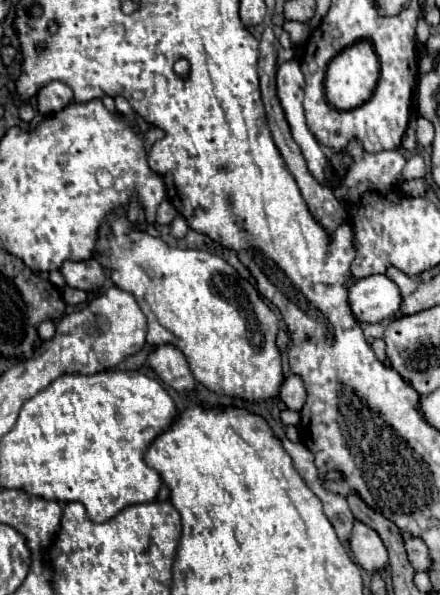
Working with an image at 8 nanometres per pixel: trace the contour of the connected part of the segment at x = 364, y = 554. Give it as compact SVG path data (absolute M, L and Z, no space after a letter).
M356 521L350 537L350 553L354 561L368 573L380 571L388 565L388 551L380 535L368 525Z

